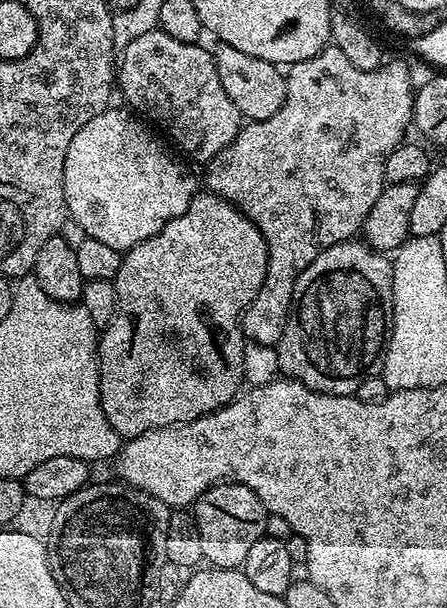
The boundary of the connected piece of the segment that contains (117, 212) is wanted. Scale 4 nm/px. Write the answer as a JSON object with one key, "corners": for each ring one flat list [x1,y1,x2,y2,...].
{"corners":[[109,107,73,135,65,155,63,186,69,217,81,223,87,237,120,251,157,235,197,196,194,179,146,127,126,108]]}

